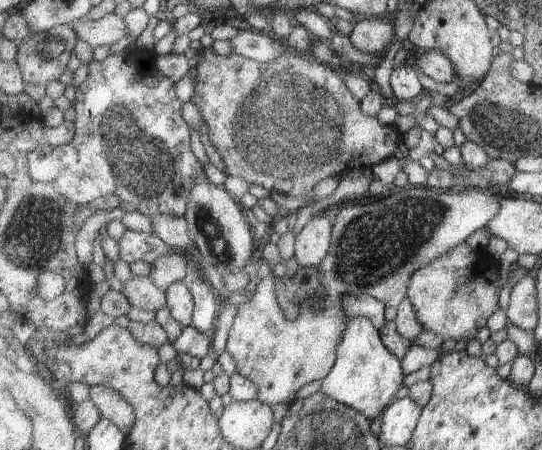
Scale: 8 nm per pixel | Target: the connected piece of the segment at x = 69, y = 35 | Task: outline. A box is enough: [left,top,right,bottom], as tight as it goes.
[17,25,78,86]

